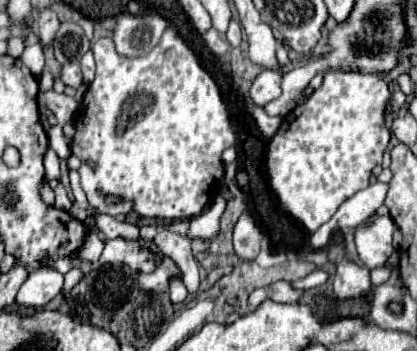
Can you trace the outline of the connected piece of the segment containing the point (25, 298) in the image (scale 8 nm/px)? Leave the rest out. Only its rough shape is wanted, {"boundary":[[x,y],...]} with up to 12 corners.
{"boundary":[[52,268],[32,272],[16,304],[42,308],[62,290],[62,274]]}

